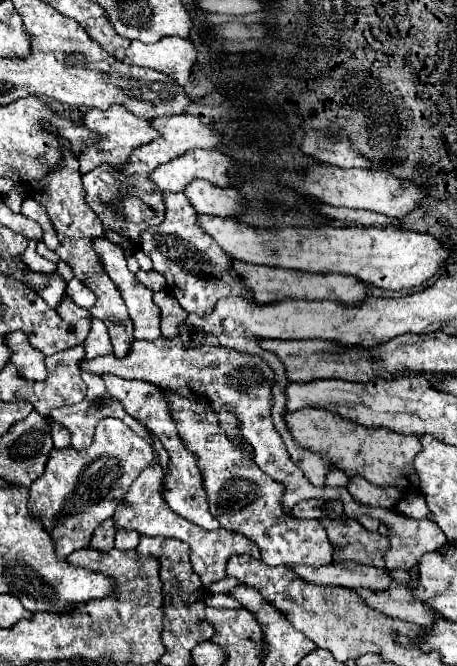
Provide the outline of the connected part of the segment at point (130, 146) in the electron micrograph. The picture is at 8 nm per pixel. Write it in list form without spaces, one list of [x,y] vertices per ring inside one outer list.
[[[119,104],[111,106],[109,110],[91,108],[91,110],[87,112],[87,116],[81,118],[79,122],[81,122],[83,126],[87,126],[89,130],[95,130],[95,132],[101,134],[101,140],[99,140],[95,146],[87,148],[87,150],[81,154],[81,158],[79,158],[79,164],[81,164],[81,166],[79,166],[79,172],[81,172],[81,174],[87,174],[87,172],[95,170],[95,168],[101,166],[101,164],[109,164],[111,168],[123,170],[123,166],[129,162],[131,152],[133,152],[135,148],[139,148],[139,146],[143,146],[143,144],[153,142],[155,138],[159,138],[159,132],[151,126],[149,120],[143,120],[143,118],[131,114],[129,110],[125,110],[125,108],[119,106]]]

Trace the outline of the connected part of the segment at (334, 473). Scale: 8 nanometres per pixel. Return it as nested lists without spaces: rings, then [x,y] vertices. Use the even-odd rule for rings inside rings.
[[[331,470],[327,474],[327,486],[347,486],[347,474],[343,470]]]

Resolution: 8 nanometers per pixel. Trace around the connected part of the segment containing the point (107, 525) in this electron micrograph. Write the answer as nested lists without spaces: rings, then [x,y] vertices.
[[[109,518],[95,530],[95,534],[91,538],[91,546],[97,550],[111,550],[115,546],[115,532],[117,532],[115,522],[113,522],[113,518]]]

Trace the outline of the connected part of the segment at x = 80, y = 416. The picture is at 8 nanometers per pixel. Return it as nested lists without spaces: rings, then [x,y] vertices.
[[[83,372],[81,378],[87,382],[89,390],[87,396],[81,404],[73,404],[73,406],[63,406],[51,412],[51,418],[55,422],[61,422],[65,428],[69,428],[71,432],[71,446],[75,446],[77,450],[85,450],[91,440],[93,440],[93,432],[95,426],[101,418],[113,416],[123,420],[135,434],[145,436],[147,430],[141,422],[135,422],[135,418],[131,418],[123,406],[119,406],[119,402],[107,402],[105,400],[105,386],[103,386],[103,378],[99,374],[91,374],[91,372]]]

